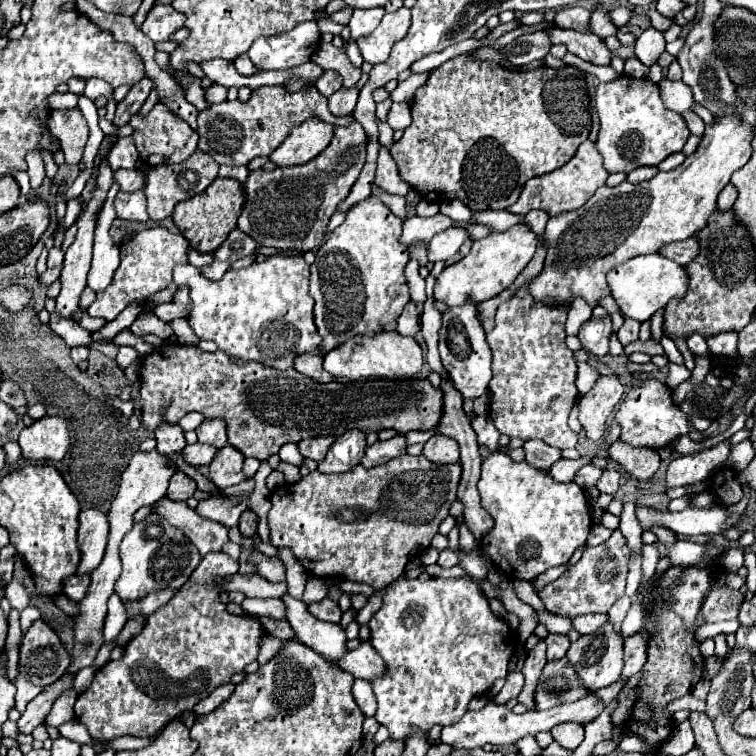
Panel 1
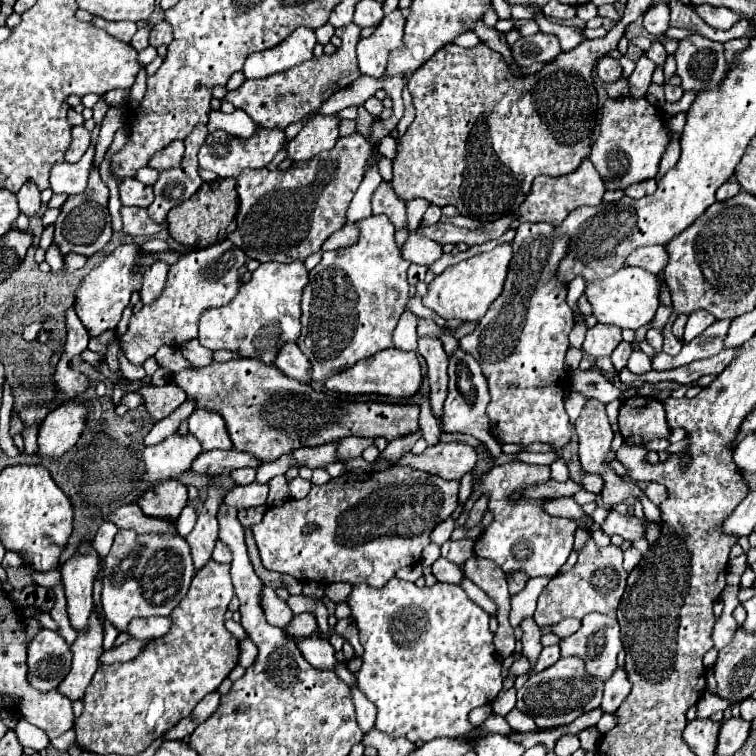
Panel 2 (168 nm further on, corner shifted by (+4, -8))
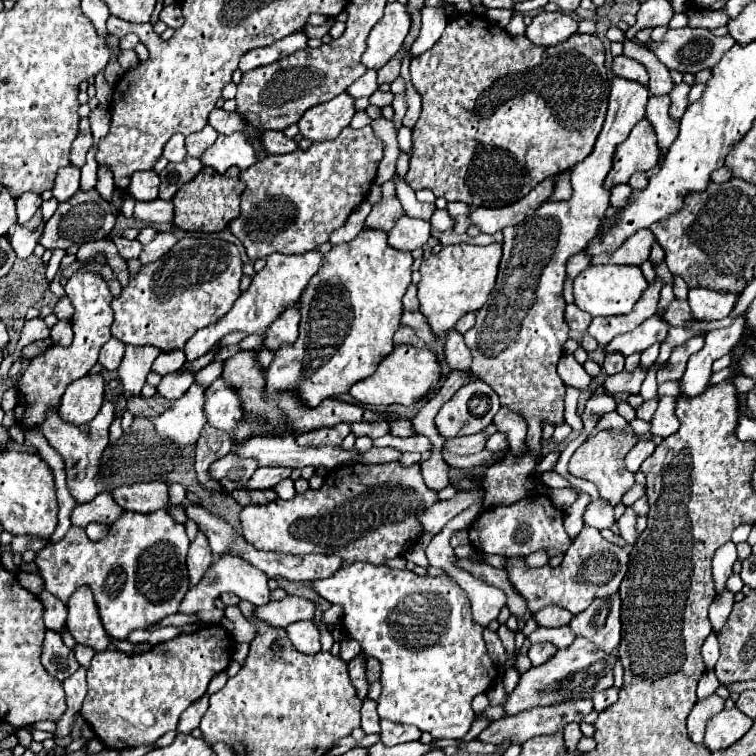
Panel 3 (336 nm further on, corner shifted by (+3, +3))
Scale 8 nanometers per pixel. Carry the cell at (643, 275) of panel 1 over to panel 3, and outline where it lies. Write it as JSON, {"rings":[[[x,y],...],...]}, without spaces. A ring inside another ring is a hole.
{"rings":[[[589,265],[575,281],[575,303],[579,309],[597,315],[627,315],[633,311],[635,303],[641,299],[649,281],[645,279],[641,267],[635,265]]]}

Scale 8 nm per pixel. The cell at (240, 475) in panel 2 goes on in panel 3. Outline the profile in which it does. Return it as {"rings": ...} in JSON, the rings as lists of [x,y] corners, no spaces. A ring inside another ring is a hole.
{"rings":[[[227,455],[219,459],[215,465],[211,465],[211,475],[223,483],[227,491],[235,491],[247,481],[257,469],[257,463],[253,459],[239,459],[235,455]]]}

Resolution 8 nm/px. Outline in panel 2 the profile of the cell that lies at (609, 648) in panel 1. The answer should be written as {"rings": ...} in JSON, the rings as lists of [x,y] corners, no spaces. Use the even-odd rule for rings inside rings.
{"rings":[[[590,614],[582,618],[582,626],[574,636],[568,636],[560,642],[562,656],[580,656],[586,664],[586,670],[592,676],[608,680],[616,670],[616,656],[622,650],[622,634],[614,614]]]}

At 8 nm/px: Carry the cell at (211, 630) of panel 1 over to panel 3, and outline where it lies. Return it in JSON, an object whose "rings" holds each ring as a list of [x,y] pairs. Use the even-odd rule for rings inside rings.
{"rings":[[[213,623],[195,633],[163,641],[147,653],[95,653],[87,670],[88,693],[81,715],[105,749],[121,751],[127,747],[151,745],[163,733],[173,731],[181,713],[205,695],[209,681],[227,669],[233,651],[235,639],[223,625]]]}

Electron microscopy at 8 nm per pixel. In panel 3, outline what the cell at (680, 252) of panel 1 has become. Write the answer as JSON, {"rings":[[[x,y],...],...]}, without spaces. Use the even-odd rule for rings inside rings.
{"rings":[[[639,229],[635,237],[629,237],[623,247],[619,247],[615,253],[607,253],[603,257],[593,257],[591,263],[615,263],[615,265],[641,265],[649,259],[651,247],[655,243],[655,237],[651,229]]]}

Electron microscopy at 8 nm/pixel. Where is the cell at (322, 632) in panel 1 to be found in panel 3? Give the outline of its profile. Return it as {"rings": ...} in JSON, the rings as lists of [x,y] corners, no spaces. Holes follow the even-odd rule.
{"rings":[[[223,555],[219,557],[203,575],[201,583],[191,587],[187,591],[187,595],[183,597],[181,605],[179,605],[179,613],[185,615],[195,615],[203,625],[211,625],[211,623],[219,623],[224,615],[224,611],[215,607],[214,602],[221,593],[235,593],[241,599],[247,599],[253,605],[267,605],[271,601],[271,589],[269,589],[269,577],[263,575],[259,569],[255,569],[253,565],[247,565],[247,561],[235,557],[235,555]]]}

